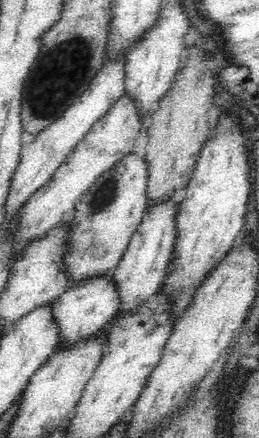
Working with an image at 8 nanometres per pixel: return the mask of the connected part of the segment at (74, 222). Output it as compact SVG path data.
M127 154L98 180L80 198L68 213L73 244L66 256L70 282L92 275L112 272L128 247L132 234L140 224L148 204L149 167L145 156Z

